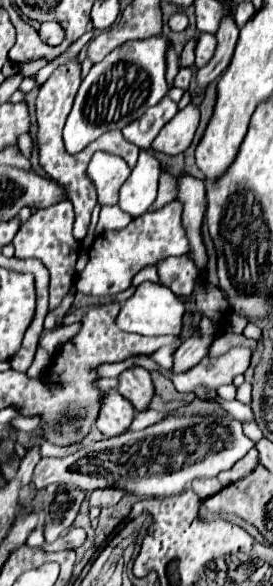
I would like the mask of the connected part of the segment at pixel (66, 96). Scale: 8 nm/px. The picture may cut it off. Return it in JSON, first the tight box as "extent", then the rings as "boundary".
{"extent":[35,58,139,242],"boundary":[[[77,58],[67,60],[65,64],[57,66],[53,70],[53,74],[49,76],[49,84],[43,84],[39,88],[37,100],[35,100],[35,116],[37,116],[37,150],[39,150],[39,164],[45,170],[45,174],[59,184],[65,190],[67,200],[73,202],[75,206],[75,228],[73,228],[73,236],[77,242],[83,242],[83,238],[87,236],[89,230],[89,222],[91,222],[91,212],[95,208],[95,190],[91,190],[91,182],[87,182],[87,162],[91,160],[91,156],[97,150],[107,150],[109,154],[121,156],[129,168],[135,168],[137,162],[137,154],[139,150],[135,150],[133,144],[129,144],[123,134],[119,130],[107,132],[101,138],[97,138],[95,142],[90,143],[83,152],[79,154],[67,154],[65,146],[63,146],[63,124],[69,116],[69,110],[73,106],[73,98],[77,93],[77,88],[81,84],[81,64]]]}

